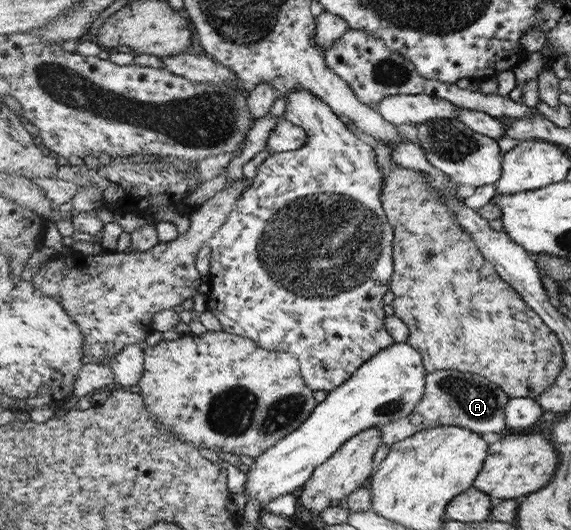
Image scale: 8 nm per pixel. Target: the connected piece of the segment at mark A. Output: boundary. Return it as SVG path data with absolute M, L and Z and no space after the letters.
M456 370L429 373L423 398L412 413L380 427L382 445L391 448L416 432L443 425L468 428L480 434L498 433L507 427L505 409L509 401L510 396L484 376Z

